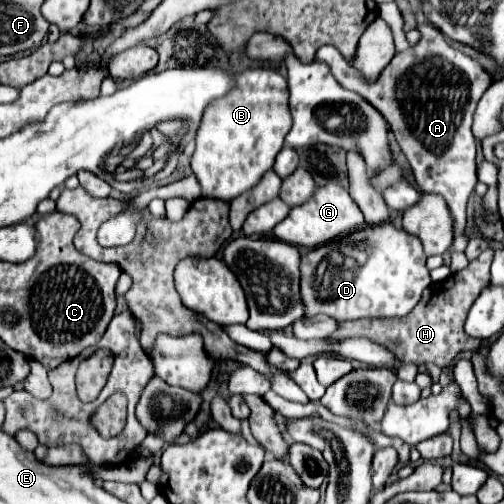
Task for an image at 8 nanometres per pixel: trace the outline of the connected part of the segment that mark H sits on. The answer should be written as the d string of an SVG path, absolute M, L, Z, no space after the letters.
M485 249L463 271L449 275L441 283L431 283L425 289L421 301L415 305L415 309L409 315L399 317L399 319L397 317L393 319L375 317L375 319L341 321L339 329L335 329L335 333L327 337L325 341L337 343L337 341L345 341L347 337L367 337L369 341L375 341L391 349L391 353L395 353L395 359L399 361L411 361L415 365L435 363L439 367L447 367L453 363L453 359L459 353L467 353L467 351L471 353L481 345L481 339L467 337L463 325L465 325L469 307L475 303L481 289L489 285L491 281L491 273L489 273L491 261L493 261L493 249Z

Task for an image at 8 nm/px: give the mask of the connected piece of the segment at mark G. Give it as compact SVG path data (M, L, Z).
M327 183L323 187L317 187L313 197L307 203L293 207L291 213L279 225L275 225L273 233L279 241L285 241L297 247L319 247L329 243L335 237L349 235L363 227L365 227L363 213L359 213L359 207L355 205L355 201L351 201L347 189L343 189L337 183Z

